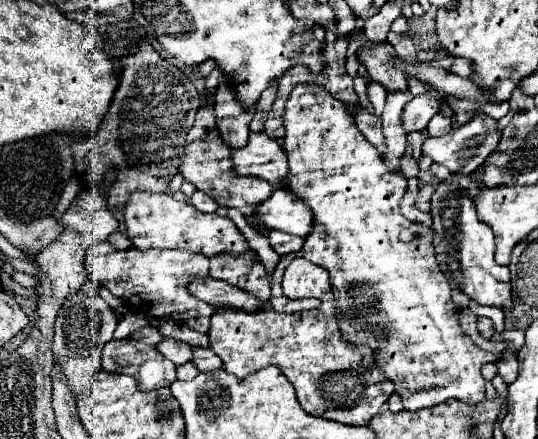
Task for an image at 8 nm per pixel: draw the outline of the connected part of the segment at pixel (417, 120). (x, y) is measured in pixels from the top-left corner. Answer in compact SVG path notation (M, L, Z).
M420 95L414 97L406 107L404 107L404 129L406 133L418 129L422 131L428 121L440 111L440 99L434 95Z

